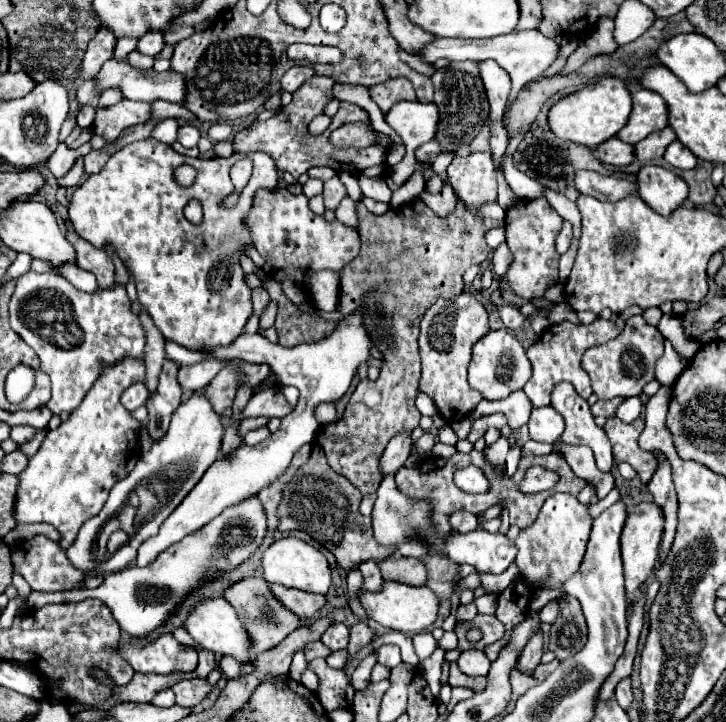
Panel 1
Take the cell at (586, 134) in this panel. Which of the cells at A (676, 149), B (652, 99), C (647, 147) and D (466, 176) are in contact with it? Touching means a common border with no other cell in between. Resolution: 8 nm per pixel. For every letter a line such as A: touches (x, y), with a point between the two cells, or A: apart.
A: apart
B: touches (629, 114)
C: apart
D: apart

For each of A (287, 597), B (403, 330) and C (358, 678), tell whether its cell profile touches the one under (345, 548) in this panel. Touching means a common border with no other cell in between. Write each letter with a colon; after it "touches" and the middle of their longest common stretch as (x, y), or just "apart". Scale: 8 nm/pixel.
A: apart
B: touches (336, 471)
C: apart

